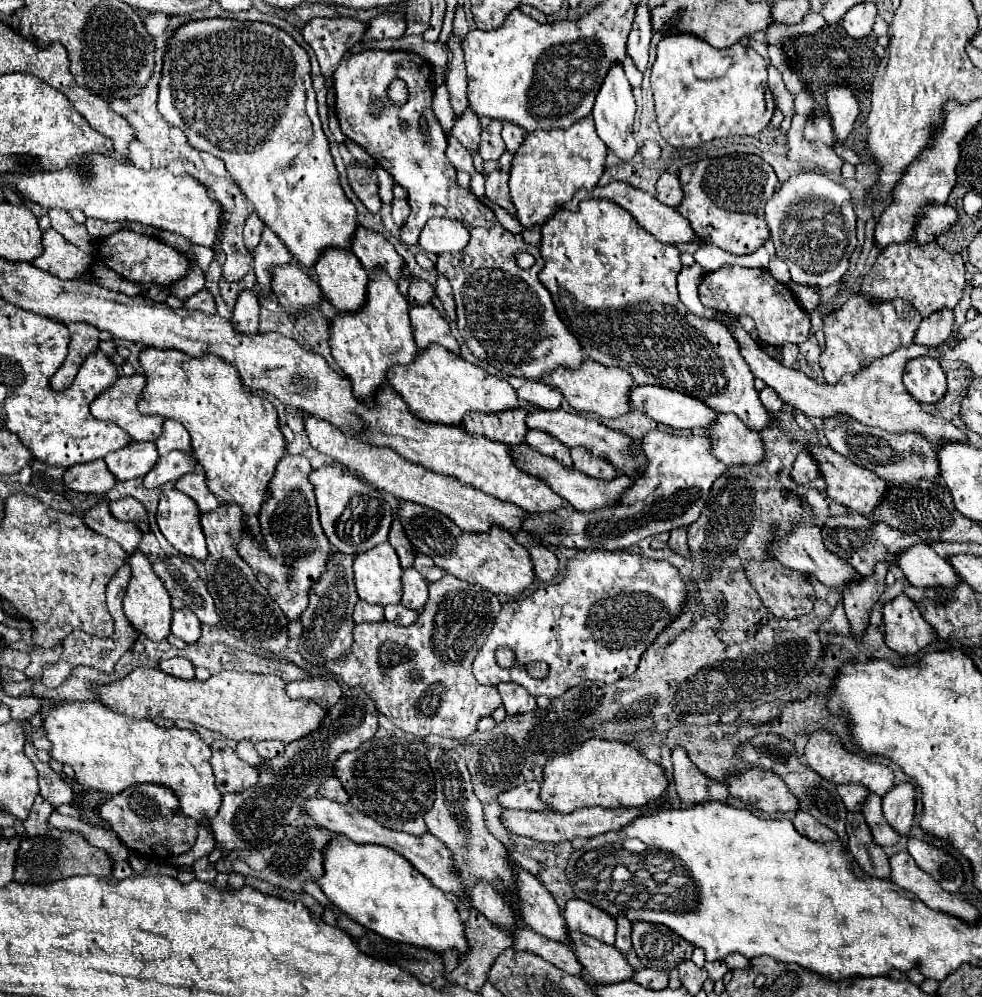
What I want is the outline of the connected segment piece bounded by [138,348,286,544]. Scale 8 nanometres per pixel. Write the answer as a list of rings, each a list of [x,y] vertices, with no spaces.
[[[146,348],[140,354],[140,364],[146,374],[146,388],[138,400],[138,410],[178,420],[188,430],[194,458],[204,468],[210,492],[220,504],[238,504],[246,532],[258,544],[264,544],[258,516],[262,504],[270,498],[268,484],[276,466],[286,454],[276,408],[266,398],[244,390],[232,364],[216,356],[192,358],[178,350]]]

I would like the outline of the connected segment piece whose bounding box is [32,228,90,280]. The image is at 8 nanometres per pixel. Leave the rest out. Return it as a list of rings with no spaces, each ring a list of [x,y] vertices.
[[[46,230],[42,236],[44,254],[36,258],[32,264],[54,272],[58,278],[70,280],[70,278],[82,278],[90,268],[90,256],[82,252],[78,246],[70,244],[66,238],[62,238],[56,230]]]

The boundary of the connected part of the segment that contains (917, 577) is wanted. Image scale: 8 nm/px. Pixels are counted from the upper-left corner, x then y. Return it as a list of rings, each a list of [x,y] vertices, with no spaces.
[[[924,544],[898,554],[898,566],[916,588],[956,588],[956,584],[960,584],[960,576],[954,572],[954,566]]]

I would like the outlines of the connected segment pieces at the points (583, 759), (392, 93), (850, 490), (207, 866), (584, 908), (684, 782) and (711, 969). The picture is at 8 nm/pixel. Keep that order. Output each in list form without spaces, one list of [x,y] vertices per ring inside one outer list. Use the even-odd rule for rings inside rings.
[[[600,738],[586,740],[580,748],[552,758],[544,766],[540,800],[554,812],[574,812],[578,808],[638,808],[656,802],[666,792],[664,768],[652,764],[642,752],[622,742]]]
[[[394,80],[388,88],[388,96],[390,96],[390,102],[394,106],[402,106],[406,102],[406,96],[408,96],[408,88],[406,88],[406,82],[404,80]]]
[[[810,446],[808,450],[812,452],[812,456],[820,464],[820,472],[822,472],[826,484],[828,484],[828,498],[838,502],[838,504],[844,504],[846,508],[850,508],[850,510],[854,510],[854,512],[858,512],[862,516],[872,516],[874,510],[878,508],[878,504],[884,500],[884,496],[888,492],[888,482],[878,478],[874,472],[852,464],[846,456],[840,456],[832,448]]]
[[[206,856],[200,858],[200,860],[196,860],[196,862],[192,864],[192,870],[194,870],[196,878],[198,878],[198,880],[204,880],[204,882],[214,882],[214,878],[216,878],[216,874],[218,874],[218,872],[214,872],[214,864],[210,864]]]
[[[574,898],[566,904],[564,918],[572,932],[592,936],[604,944],[614,944],[616,922],[612,916],[608,916],[600,908],[594,908],[592,904]]]
[[[676,748],[672,752],[674,764],[674,784],[682,804],[698,804],[698,802],[728,802],[728,788],[722,782],[706,778],[694,764],[688,760],[684,748]]]
[[[720,960],[720,962],[706,962],[706,970],[708,970],[708,974],[710,974],[710,980],[720,980],[726,972],[728,972],[728,968],[726,968],[726,964]]]

